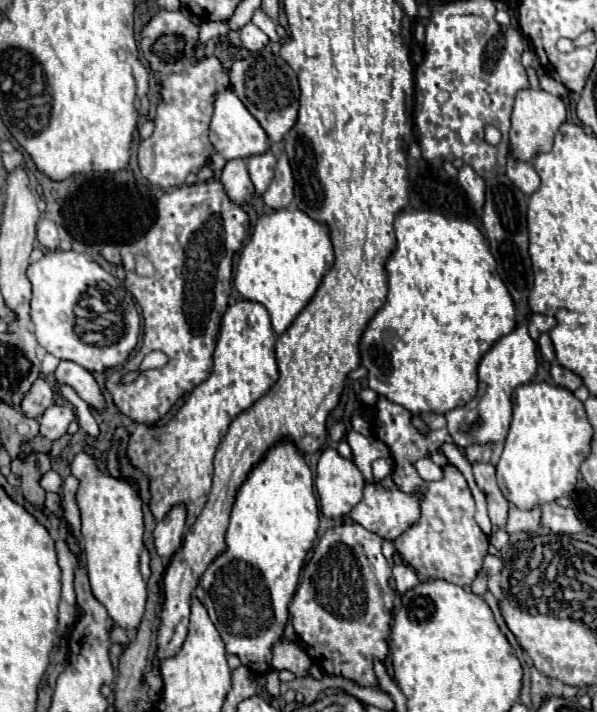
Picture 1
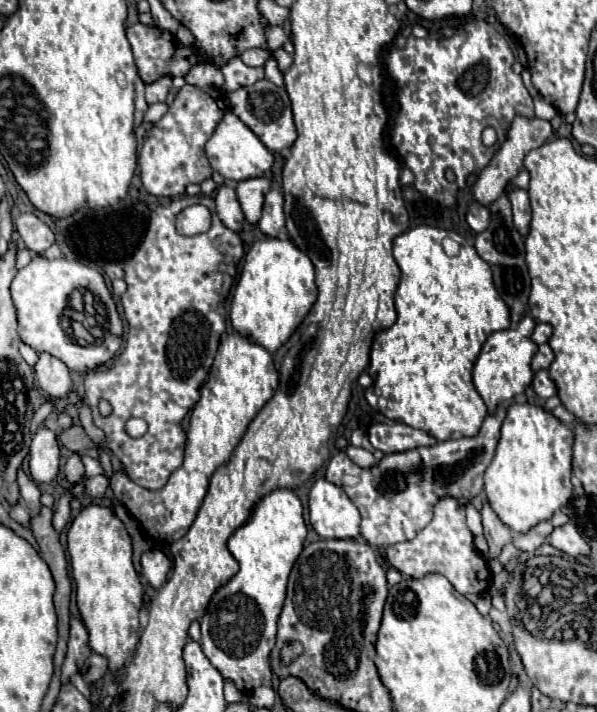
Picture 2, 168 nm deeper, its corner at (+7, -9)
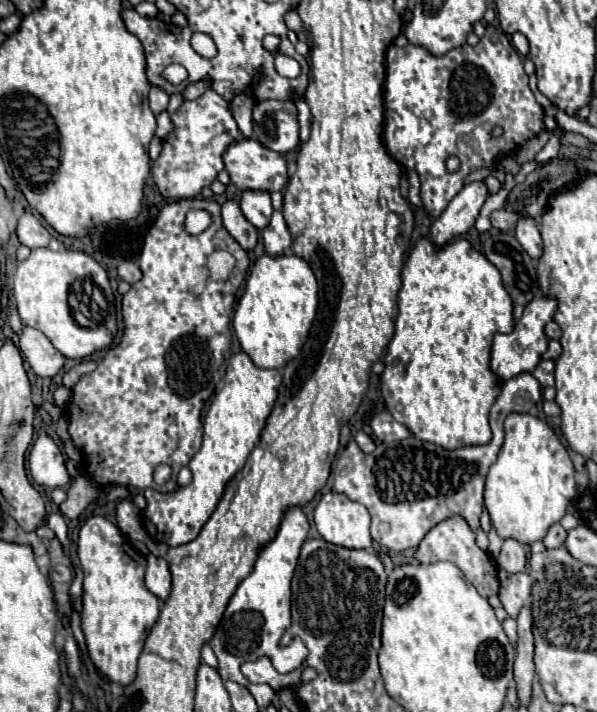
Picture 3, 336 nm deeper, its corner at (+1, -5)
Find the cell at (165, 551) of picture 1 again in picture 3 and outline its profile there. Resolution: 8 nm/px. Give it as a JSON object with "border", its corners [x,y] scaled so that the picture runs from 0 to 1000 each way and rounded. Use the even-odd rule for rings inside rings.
{"border":[[[246,781],[246,801],[243,801],[243,823],[253,834],[260,834],[266,843],[280,843],[286,831],[286,803],[273,784]]]}

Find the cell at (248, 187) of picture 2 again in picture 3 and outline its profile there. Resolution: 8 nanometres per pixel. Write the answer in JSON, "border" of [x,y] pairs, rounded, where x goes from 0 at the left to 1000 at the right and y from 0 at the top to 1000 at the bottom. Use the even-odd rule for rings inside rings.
{"border":[[[414,267],[414,270],[407,270],[400,289],[404,289],[407,303],[410,303],[427,320],[441,323],[441,320],[451,315],[454,301],[457,301],[451,270],[424,270],[424,267]]]}

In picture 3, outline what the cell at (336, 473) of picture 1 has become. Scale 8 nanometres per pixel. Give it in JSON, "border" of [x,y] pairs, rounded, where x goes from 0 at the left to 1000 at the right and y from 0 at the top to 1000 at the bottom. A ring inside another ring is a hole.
{"border":[[[564,691],[541,694],[528,713],[531,747],[561,767],[621,772],[625,758],[618,750],[618,733],[621,728],[608,708]]]}

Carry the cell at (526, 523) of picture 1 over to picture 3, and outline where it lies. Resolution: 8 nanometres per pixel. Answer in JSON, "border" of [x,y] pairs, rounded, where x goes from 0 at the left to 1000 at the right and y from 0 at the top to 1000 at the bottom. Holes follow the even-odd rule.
{"border":[[[926,736],[926,739],[920,742],[920,747],[916,747],[916,753],[910,756],[910,761],[913,761],[916,770],[936,770],[936,767],[943,767],[943,758],[946,758],[946,756],[950,756],[946,742],[943,742],[940,736]]]}

